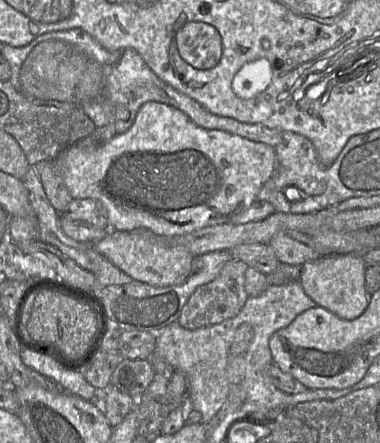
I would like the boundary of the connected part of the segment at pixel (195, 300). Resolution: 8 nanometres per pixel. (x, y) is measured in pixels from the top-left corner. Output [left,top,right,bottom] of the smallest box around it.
[178,260,249,330]

